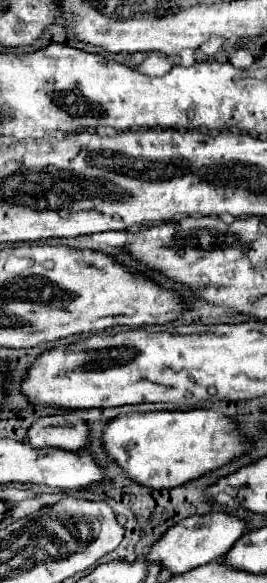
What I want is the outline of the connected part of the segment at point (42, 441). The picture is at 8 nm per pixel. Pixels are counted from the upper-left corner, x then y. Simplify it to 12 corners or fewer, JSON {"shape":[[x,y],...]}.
{"shape":[[78,414],[76,426],[28,430],[34,448],[58,446],[80,450],[90,444],[88,422]]}

